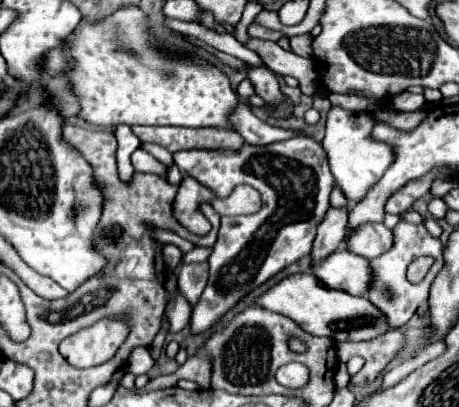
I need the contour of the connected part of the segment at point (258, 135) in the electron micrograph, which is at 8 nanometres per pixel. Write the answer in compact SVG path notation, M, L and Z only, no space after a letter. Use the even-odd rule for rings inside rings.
M239 100L239 104L235 106L235 112L231 112L231 116L227 116L227 120L229 120L231 128L237 134L241 134L245 142L249 142L253 146L265 146L265 144L273 144L273 142L297 136L297 132L275 128L275 126L259 120L243 100Z

